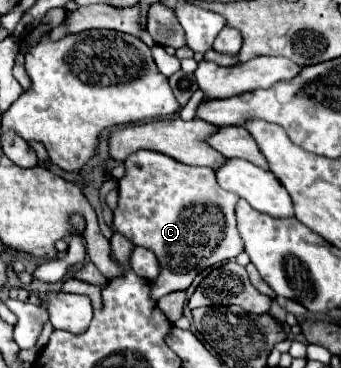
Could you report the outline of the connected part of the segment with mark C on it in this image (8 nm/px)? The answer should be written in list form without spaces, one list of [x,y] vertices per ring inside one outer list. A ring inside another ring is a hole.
[[[138,150],[130,154],[124,160],[124,168],[126,174],[118,180],[120,194],[118,208],[114,210],[114,228],[118,234],[126,236],[134,246],[144,246],[156,254],[160,262],[160,276],[150,282],[150,296],[154,302],[158,302],[162,296],[170,292],[186,290],[200,270],[212,264],[220,264],[224,260],[232,260],[240,252],[244,252],[244,244],[238,236],[234,216],[238,196],[218,186],[212,168],[186,166],[154,150]]]

